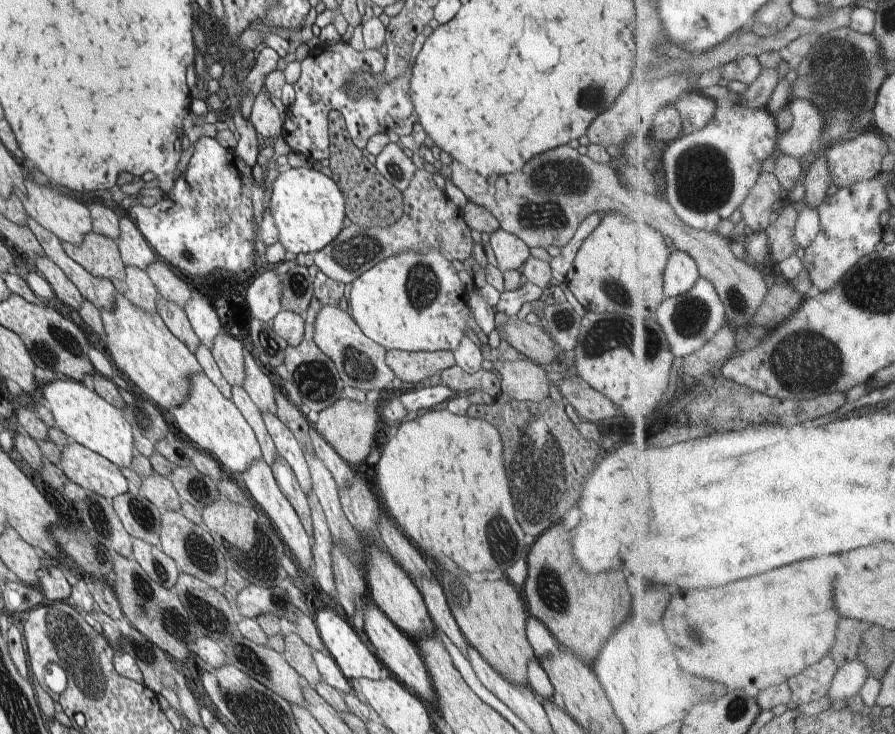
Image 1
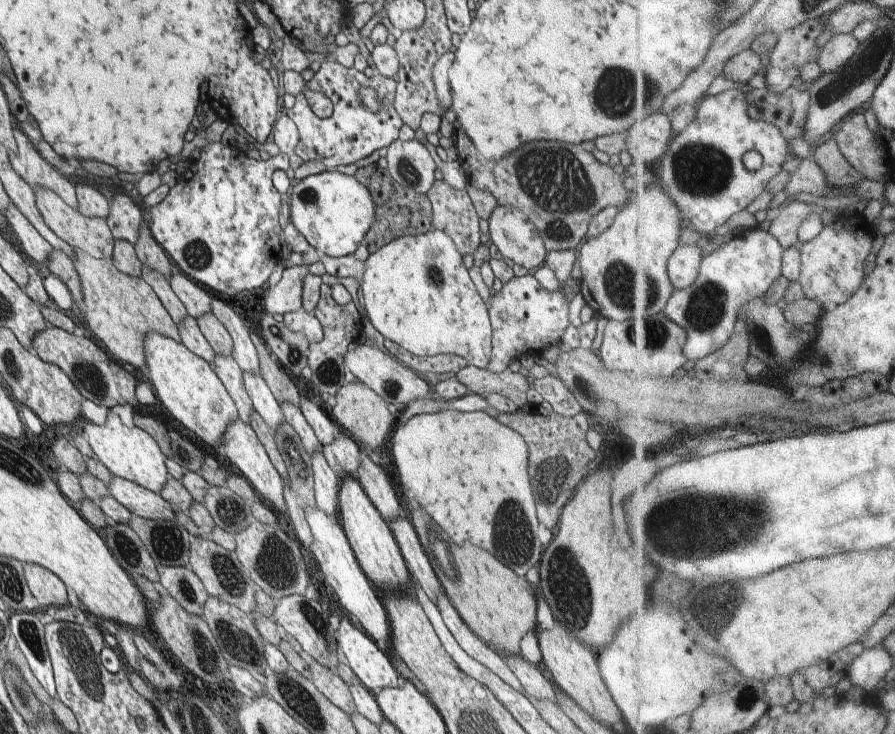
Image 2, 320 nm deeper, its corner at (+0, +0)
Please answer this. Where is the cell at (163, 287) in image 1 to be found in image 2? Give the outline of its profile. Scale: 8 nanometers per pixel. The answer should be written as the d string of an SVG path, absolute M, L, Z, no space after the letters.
M143 220L140 225L137 241L134 244L136 254L143 265L160 271L166 278L170 278L174 264L167 252L153 237L149 223Z

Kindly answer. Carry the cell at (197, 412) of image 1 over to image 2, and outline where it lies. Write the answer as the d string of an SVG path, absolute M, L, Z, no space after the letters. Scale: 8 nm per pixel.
M154 332L148 333L143 340L143 354L150 386L156 390L153 392L166 412L202 442L218 449L227 426L238 419L239 414L212 365L190 352L184 343Z

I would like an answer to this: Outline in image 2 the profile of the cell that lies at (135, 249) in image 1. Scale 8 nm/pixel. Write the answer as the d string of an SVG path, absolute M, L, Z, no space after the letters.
M116 194L109 202L105 221L115 239L127 240L134 245L143 220L140 209L126 194Z

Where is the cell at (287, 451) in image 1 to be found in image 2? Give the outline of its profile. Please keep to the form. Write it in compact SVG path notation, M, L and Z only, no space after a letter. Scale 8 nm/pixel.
M244 371L243 381L245 389L252 400L253 408L266 421L268 426L276 430L280 423L285 422L282 409L270 387L266 384L261 373Z

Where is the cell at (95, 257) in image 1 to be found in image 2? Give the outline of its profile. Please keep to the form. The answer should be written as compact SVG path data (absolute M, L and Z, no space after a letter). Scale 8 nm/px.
M39 186L34 190L35 203L46 223L46 226L59 236L64 242L67 242L72 248L84 250L97 259L112 258L115 238L106 221L100 217L84 216L78 209L68 206L58 194L52 192L49 188Z

